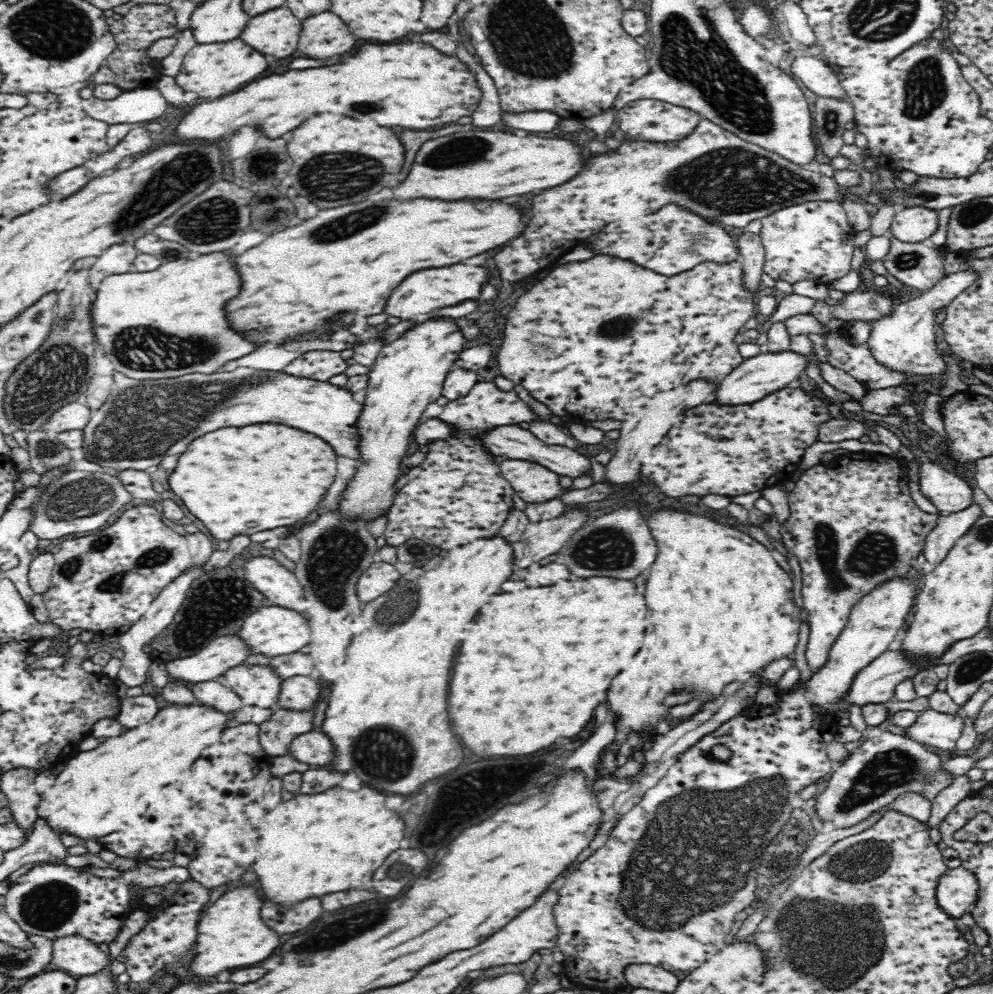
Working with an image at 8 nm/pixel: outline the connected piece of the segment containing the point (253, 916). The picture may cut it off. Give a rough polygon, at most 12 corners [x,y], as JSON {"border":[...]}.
{"border":[[252,885],[224,893],[198,922],[192,974],[266,960],[280,936]]}

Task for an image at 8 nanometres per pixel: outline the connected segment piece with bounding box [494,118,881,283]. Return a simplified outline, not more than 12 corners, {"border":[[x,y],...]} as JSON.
{"border":[[702,118],[624,140],[532,198],[494,256],[522,282],[668,204],[744,228],[863,196]]}

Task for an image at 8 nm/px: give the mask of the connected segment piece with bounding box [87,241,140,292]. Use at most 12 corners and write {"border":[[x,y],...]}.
{"border":[[110,245],[88,269],[96,292],[111,275],[131,272],[139,250]]}

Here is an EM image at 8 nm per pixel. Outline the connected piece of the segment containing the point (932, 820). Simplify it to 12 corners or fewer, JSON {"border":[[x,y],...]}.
{"border":[[956,775],[931,800],[927,827],[936,828],[970,793],[972,781]]}

